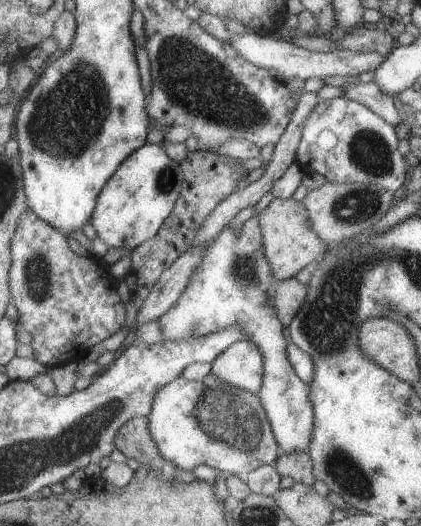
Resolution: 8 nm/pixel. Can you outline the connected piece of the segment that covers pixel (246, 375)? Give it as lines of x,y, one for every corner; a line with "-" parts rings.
237,341
214,361
213,368
224,381
261,395
266,381
266,357
256,342

